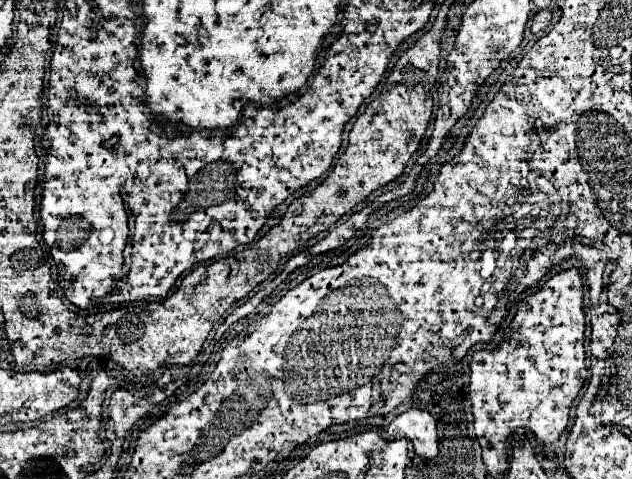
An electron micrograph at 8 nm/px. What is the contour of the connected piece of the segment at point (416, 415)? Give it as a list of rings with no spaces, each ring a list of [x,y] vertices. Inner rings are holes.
[[[411,407],[405,413],[397,415],[387,425],[387,433],[391,439],[409,439],[421,459],[433,459],[439,453],[435,419],[425,409]]]

